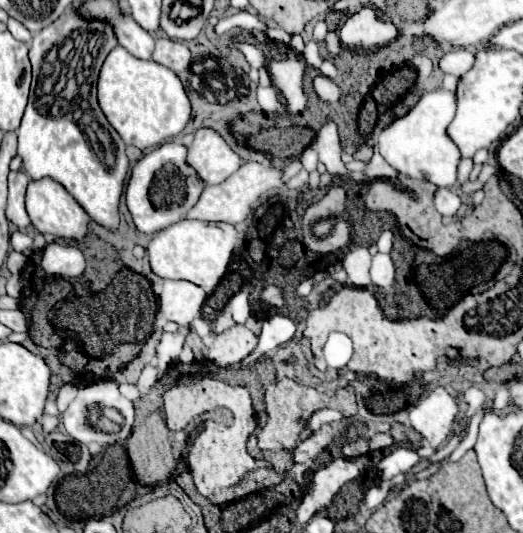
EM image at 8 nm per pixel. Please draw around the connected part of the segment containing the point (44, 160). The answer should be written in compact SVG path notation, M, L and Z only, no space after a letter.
M27 108L23 122L17 130L19 134L17 154L21 156L23 168L31 176L31 180L53 178L55 182L63 184L65 190L85 208L91 220L115 230L119 224L119 198L129 170L129 160L125 156L125 144L121 136L109 124L106 117L97 114L97 122L109 134L111 146L97 146L95 152L85 132L81 132L81 128L71 118L41 116L35 108Z

